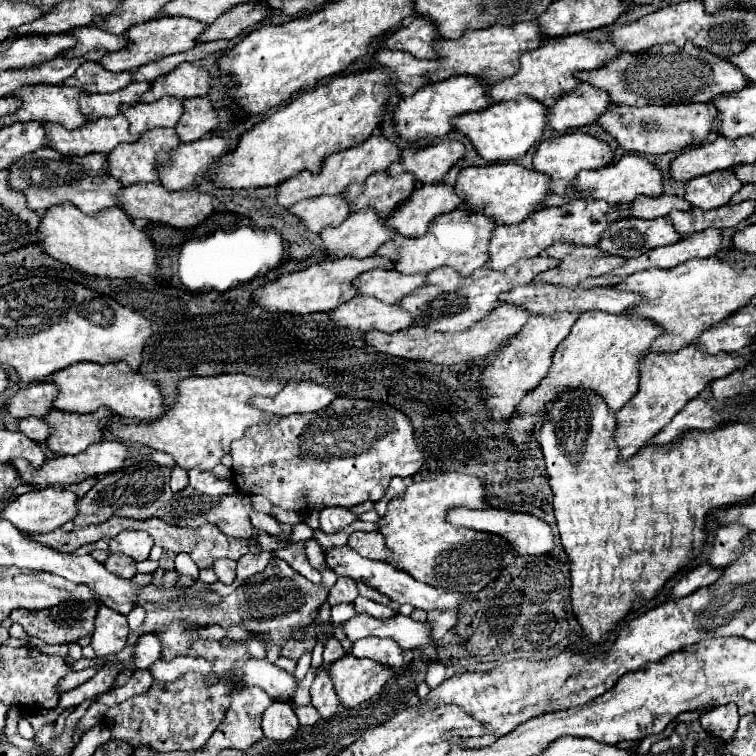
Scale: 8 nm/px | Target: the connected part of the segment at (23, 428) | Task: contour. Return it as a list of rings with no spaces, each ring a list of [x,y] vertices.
[[[24,418],[20,420],[20,432],[24,432],[34,442],[44,442],[50,436],[50,426],[42,418]]]

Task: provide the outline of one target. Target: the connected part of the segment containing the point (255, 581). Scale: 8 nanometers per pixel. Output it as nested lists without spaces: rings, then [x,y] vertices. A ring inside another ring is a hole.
[[[272,558],[264,572],[244,580],[232,594],[222,596],[218,604],[202,604],[198,600],[194,604],[174,602],[170,606],[162,605],[152,612],[146,612],[146,620],[142,624],[144,634],[154,634],[158,626],[168,626],[174,620],[194,622],[198,626],[218,624],[224,630],[230,630],[232,626],[240,626],[258,636],[258,640],[266,648],[268,660],[274,662],[280,656],[280,642],[292,640],[300,628],[306,628],[318,616],[318,608],[326,600],[326,594],[334,586],[336,578],[338,576],[326,566],[322,584],[312,584],[296,570],[292,570],[284,560]],[[276,612],[288,612],[288,614],[276,614]]]

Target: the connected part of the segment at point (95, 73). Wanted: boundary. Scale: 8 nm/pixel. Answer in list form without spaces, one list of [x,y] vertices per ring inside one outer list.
[[[84,62],[74,76],[66,78],[66,86],[76,86],[84,92],[116,92],[132,82],[132,72],[108,72],[98,62]]]

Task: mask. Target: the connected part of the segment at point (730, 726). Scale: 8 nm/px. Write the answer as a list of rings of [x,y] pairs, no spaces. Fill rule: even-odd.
[[[736,704],[716,706],[702,714],[699,721],[701,726],[704,726],[708,732],[712,732],[714,736],[722,740],[730,740],[738,726],[738,708]]]

